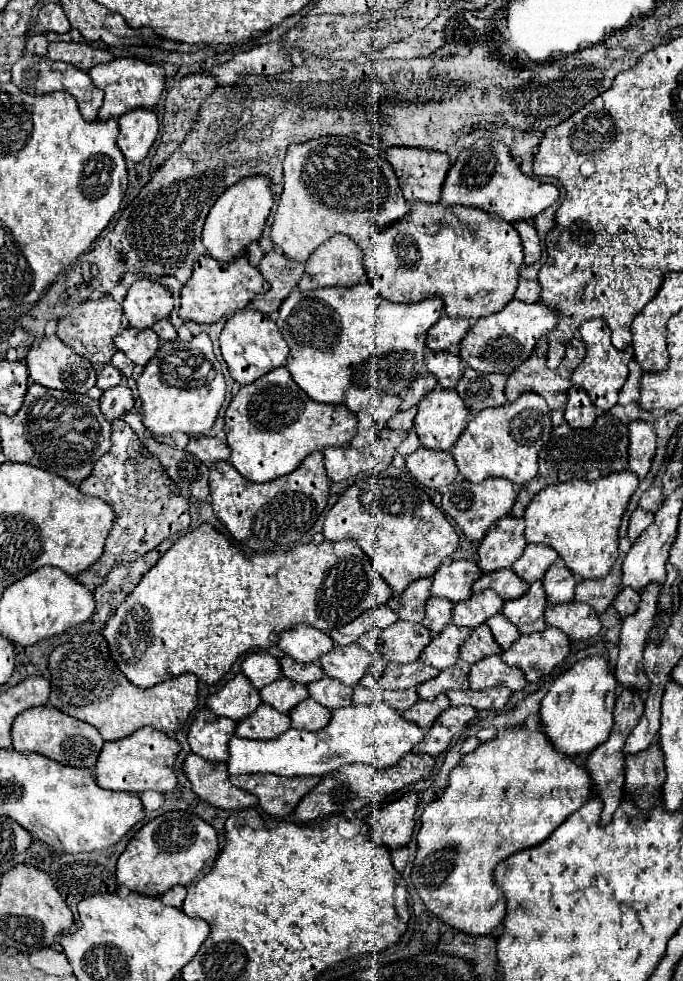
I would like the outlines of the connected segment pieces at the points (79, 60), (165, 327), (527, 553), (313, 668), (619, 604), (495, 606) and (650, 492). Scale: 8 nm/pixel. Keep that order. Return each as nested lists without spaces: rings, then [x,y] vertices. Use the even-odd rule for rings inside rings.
[[[50,42],[48,58],[74,64],[80,70],[88,72],[96,64],[112,62],[114,54],[106,48],[94,48],[88,42]]]
[[[168,318],[158,320],[152,328],[154,328],[154,332],[156,332],[160,338],[164,338],[164,340],[176,340],[176,330],[174,330],[174,326],[172,326],[172,322],[170,322]]]
[[[526,544],[522,556],[512,564],[512,570],[526,582],[542,580],[544,572],[558,560],[554,548],[544,544]]]
[[[284,656],[280,660],[280,668],[282,668],[282,674],[288,678],[288,680],[294,680],[294,682],[302,682],[302,684],[308,684],[308,682],[316,682],[320,680],[324,674],[322,674],[322,668],[316,666],[314,662],[312,664],[300,664],[300,662],[294,662],[290,656]]]
[[[624,586],[624,588],[616,594],[616,598],[612,600],[612,606],[620,612],[620,616],[630,616],[630,614],[636,612],[638,602],[640,602],[640,594],[638,594],[634,588]]]
[[[492,590],[472,594],[468,600],[454,604],[452,624],[476,628],[476,626],[484,624],[490,616],[498,614],[502,610],[502,606],[504,606],[504,600]]]
[[[650,486],[650,488],[648,488],[648,490],[642,494],[642,498],[640,498],[638,506],[640,506],[642,510],[656,512],[656,508],[660,508],[662,500],[664,500],[664,496],[662,496],[660,488],[658,488],[658,486]]]

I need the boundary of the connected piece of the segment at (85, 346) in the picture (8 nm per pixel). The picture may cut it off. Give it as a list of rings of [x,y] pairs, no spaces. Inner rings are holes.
[[[104,294],[98,300],[86,300],[86,302],[82,302],[80,310],[72,310],[68,316],[60,318],[58,320],[56,336],[60,340],[64,340],[64,344],[68,344],[76,352],[80,352],[82,356],[88,356],[88,360],[92,360],[92,364],[106,364],[106,362],[110,362],[112,354],[116,352],[114,336],[120,334],[122,328],[124,328],[122,314],[124,312],[122,312],[120,302],[116,302],[110,294]]]

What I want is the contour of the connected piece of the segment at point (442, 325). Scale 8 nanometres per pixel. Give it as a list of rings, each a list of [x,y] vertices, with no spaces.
[[[442,316],[430,330],[426,338],[426,346],[430,350],[450,350],[466,336],[470,324],[466,318],[448,318]]]

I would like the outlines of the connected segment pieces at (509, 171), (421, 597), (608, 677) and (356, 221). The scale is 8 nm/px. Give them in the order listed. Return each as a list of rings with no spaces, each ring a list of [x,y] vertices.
[[[480,138],[474,146],[462,150],[458,160],[450,166],[442,188],[442,200],[446,206],[476,206],[486,212],[498,214],[506,222],[530,220],[548,206],[552,206],[558,200],[558,196],[560,190],[554,184],[544,184],[532,176],[526,176],[514,164],[510,148],[492,138]]]
[[[430,578],[416,580],[412,582],[400,596],[392,596],[386,606],[396,612],[400,620],[410,620],[410,622],[422,622],[424,618],[424,604],[430,598]]]
[[[594,654],[578,660],[570,670],[560,674],[550,686],[540,706],[540,724],[558,752],[566,756],[586,756],[608,738],[614,726],[614,702],[618,692],[618,680],[614,668],[602,654]]]
[[[322,136],[318,140],[288,146],[284,158],[284,190],[274,214],[270,238],[288,258],[306,262],[320,244],[338,232],[344,232],[354,242],[364,242],[382,232],[388,224],[404,218],[404,214],[408,214],[408,204],[384,154],[373,154],[373,147],[358,142],[352,136]]]

